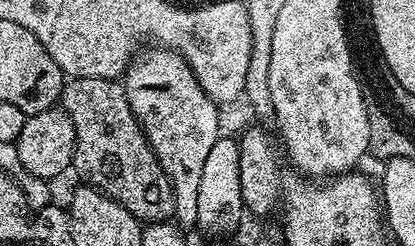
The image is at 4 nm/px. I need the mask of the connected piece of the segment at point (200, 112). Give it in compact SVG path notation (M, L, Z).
M141 51L129 64L127 72L122 77L124 93L130 102L130 110L134 110L134 118L138 118L162 170L172 183L174 206L176 207L175 223L180 226L185 226L184 224L192 226L196 224L198 218L198 186L201 185L202 169L205 168L206 157L213 149L215 140L222 136L221 109L204 93L198 78L194 78L194 70L177 52L155 51Z

